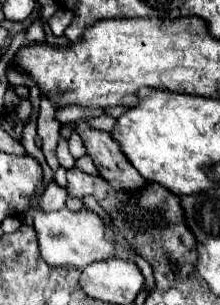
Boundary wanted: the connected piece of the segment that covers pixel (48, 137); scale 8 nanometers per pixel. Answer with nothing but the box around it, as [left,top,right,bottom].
[37,95,61,173]

